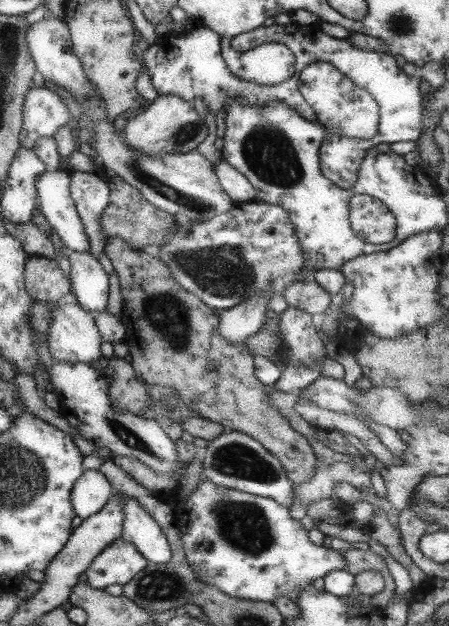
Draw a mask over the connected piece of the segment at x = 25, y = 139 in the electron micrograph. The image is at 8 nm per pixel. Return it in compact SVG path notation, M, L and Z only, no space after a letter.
M31 85L24 92L22 125L18 134L20 148L33 148L40 138L53 138L60 126L67 124L69 111L51 89Z

